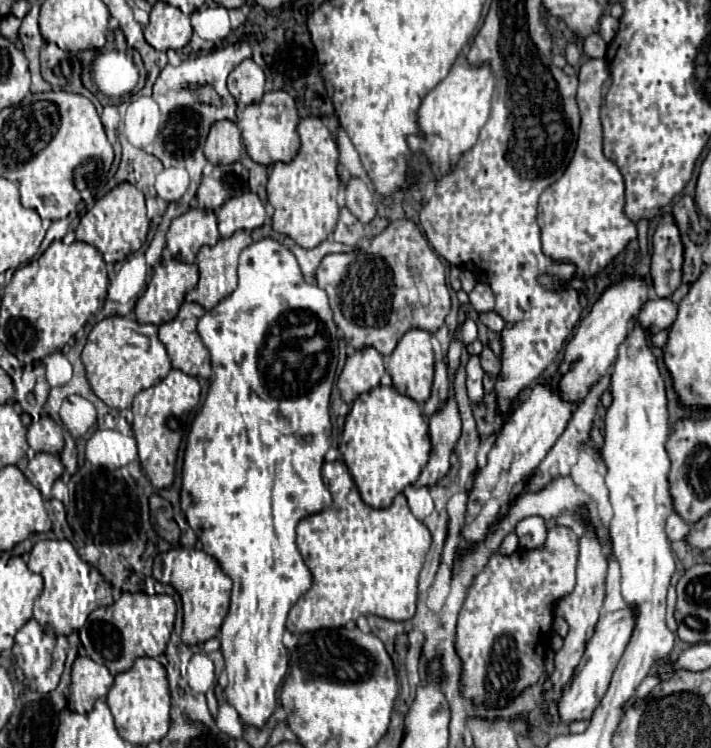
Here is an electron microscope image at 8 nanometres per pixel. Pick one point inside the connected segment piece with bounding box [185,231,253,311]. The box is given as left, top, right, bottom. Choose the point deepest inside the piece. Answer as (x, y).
(217, 265)

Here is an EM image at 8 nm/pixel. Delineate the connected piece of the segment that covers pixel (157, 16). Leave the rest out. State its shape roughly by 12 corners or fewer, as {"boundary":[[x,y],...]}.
{"boundary":[[153,5],[145,39],[159,51],[181,49],[193,29],[189,15]]}

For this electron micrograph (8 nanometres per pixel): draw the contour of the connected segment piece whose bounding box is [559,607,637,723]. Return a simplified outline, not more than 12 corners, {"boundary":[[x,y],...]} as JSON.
{"boundary":[[631,607],[599,619],[565,685],[565,723],[593,715],[631,639]]}

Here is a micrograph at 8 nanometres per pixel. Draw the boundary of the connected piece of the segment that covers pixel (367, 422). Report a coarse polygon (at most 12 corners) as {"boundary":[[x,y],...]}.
{"boundary":[[379,385],[339,451],[361,499],[389,507],[429,459],[419,403]]}

